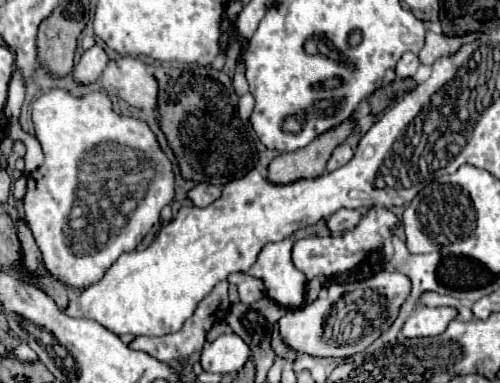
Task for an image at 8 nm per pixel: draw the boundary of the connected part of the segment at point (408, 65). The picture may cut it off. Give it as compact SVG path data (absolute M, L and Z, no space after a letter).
M407 52L399 62L397 62L397 66L395 66L395 72L397 72L397 76L401 76L401 78L409 78L409 76L415 76L415 72L417 72L417 68L419 68L419 58L417 58L417 54L413 54L413 52Z

